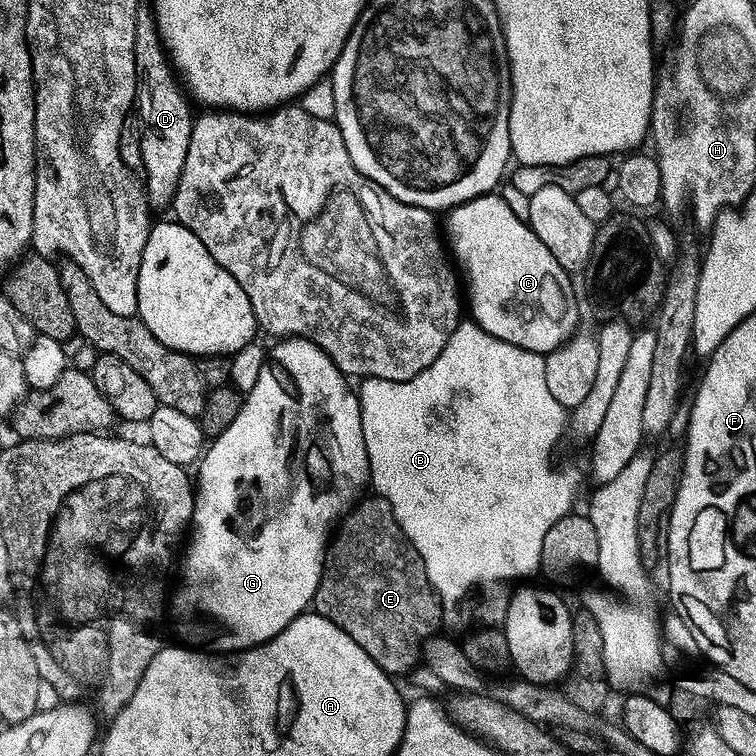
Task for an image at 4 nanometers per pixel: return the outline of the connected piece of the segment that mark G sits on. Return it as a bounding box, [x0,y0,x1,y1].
[176,336,370,650]

